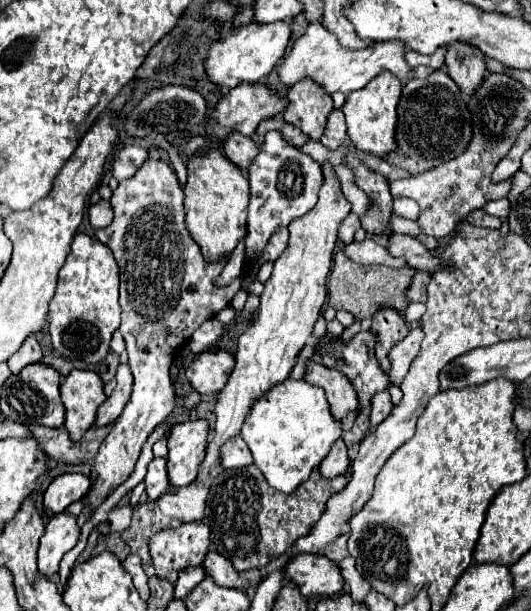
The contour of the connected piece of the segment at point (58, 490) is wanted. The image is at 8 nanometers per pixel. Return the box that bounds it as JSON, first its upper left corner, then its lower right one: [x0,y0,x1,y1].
[43,473,91,517]

